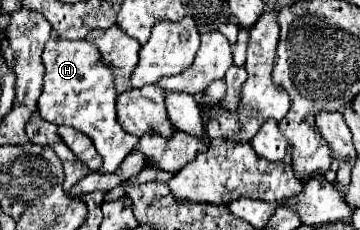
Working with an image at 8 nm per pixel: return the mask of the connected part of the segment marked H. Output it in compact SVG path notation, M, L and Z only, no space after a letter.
M48 40L42 52L46 66L44 88L38 98L38 112L52 124L66 125L91 137L103 159L100 174L110 174L134 150L138 138L120 128L116 118L116 90L112 72L102 64L100 52L86 40Z

